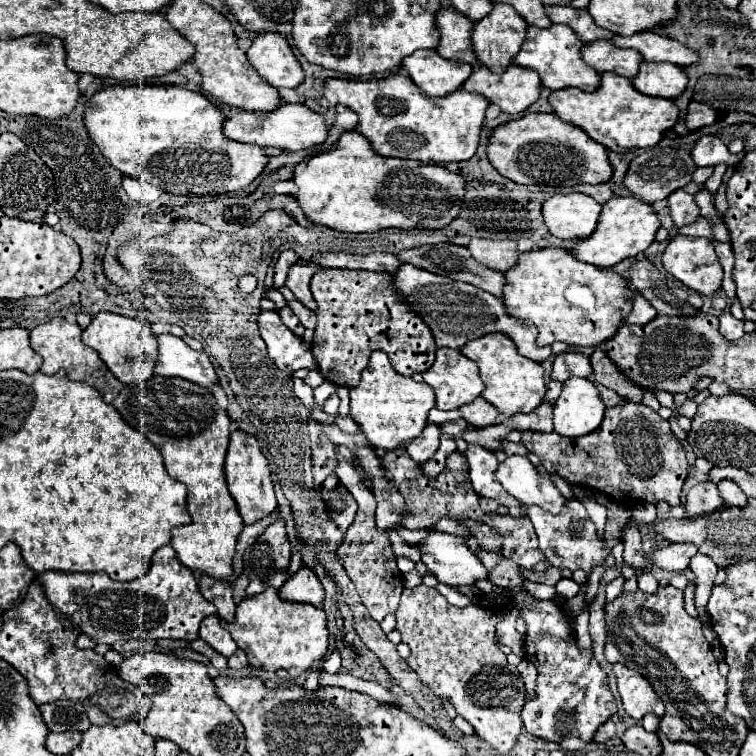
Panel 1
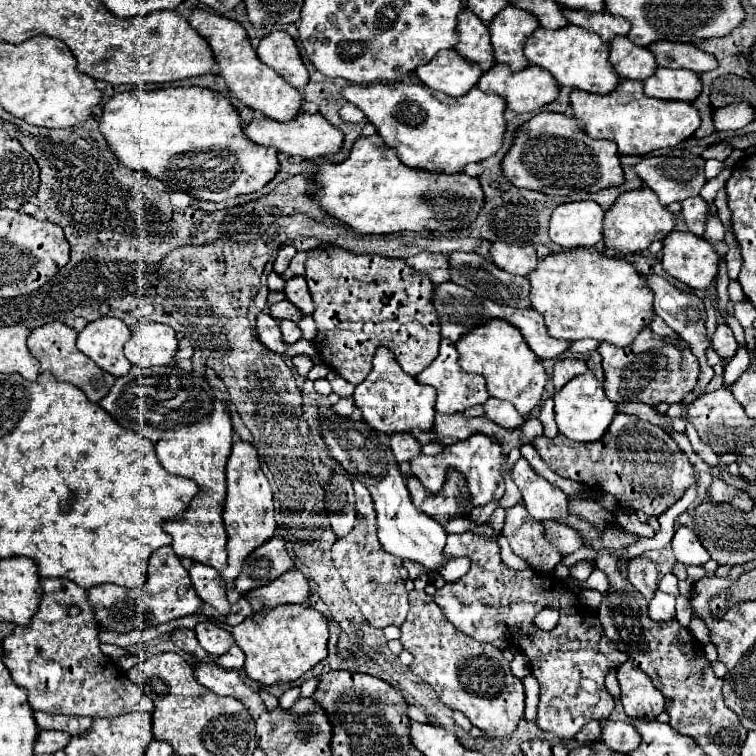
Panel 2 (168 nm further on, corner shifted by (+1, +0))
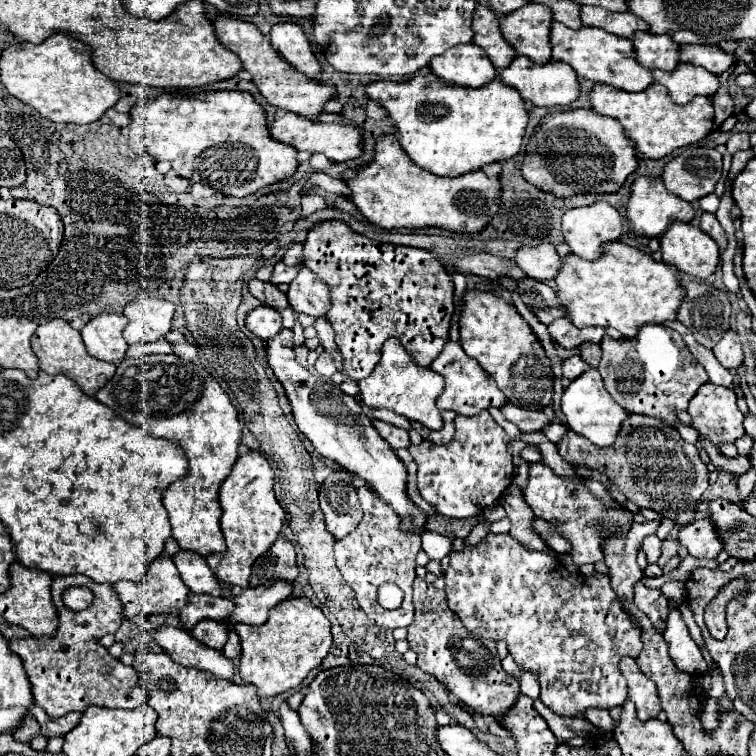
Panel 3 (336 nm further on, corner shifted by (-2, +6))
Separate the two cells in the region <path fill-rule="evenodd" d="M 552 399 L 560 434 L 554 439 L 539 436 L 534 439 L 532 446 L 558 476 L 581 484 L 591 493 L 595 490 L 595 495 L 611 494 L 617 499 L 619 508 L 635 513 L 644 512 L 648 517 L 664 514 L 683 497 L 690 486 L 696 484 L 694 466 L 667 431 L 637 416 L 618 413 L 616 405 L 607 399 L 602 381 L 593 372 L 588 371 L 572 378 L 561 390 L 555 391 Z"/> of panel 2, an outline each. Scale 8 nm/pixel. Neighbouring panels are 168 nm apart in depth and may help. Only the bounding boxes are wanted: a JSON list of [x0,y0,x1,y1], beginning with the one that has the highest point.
[[552,371,618,443],[532,413,697,517]]

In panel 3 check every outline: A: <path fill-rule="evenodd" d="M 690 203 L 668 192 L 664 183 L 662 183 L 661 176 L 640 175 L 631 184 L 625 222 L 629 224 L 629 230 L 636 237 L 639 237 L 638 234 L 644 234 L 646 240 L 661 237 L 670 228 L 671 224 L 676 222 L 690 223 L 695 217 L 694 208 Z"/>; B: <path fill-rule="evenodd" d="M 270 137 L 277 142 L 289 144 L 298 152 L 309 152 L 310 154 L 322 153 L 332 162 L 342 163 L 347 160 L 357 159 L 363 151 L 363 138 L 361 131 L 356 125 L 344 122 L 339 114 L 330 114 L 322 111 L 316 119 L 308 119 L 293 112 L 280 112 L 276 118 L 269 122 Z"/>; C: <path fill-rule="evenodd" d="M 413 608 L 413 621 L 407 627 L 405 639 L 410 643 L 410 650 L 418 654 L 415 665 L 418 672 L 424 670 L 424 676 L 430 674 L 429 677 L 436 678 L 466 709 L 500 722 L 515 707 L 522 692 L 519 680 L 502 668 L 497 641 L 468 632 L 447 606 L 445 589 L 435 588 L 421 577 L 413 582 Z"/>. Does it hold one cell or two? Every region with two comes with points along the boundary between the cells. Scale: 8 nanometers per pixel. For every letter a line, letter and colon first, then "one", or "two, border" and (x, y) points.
A: one
B: one
C: one

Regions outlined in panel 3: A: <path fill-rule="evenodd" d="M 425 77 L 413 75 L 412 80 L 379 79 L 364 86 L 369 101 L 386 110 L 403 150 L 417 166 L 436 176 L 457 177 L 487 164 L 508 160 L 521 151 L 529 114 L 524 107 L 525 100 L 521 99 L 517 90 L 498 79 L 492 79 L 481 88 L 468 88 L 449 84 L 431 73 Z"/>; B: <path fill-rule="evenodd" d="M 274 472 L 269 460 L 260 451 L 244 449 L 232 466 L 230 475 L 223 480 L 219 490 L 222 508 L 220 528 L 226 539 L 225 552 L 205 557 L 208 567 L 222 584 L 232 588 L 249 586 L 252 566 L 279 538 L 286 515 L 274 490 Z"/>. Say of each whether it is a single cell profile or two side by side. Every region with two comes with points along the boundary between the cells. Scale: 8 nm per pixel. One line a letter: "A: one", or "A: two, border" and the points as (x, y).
A: one
B: one

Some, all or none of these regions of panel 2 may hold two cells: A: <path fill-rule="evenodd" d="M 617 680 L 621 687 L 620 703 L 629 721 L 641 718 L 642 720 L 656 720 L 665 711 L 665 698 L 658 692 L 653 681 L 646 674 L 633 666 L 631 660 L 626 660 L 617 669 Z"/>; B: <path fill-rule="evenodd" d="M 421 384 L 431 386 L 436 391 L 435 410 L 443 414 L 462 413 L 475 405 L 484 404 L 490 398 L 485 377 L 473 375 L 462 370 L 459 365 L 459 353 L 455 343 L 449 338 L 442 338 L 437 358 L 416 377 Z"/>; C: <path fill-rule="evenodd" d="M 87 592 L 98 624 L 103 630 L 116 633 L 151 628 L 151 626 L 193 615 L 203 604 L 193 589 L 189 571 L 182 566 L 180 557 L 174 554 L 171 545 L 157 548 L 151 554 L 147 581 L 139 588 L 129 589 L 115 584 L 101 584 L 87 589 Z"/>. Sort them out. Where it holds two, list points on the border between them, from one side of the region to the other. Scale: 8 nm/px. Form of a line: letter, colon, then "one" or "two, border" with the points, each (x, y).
A: one
B: one
C: one

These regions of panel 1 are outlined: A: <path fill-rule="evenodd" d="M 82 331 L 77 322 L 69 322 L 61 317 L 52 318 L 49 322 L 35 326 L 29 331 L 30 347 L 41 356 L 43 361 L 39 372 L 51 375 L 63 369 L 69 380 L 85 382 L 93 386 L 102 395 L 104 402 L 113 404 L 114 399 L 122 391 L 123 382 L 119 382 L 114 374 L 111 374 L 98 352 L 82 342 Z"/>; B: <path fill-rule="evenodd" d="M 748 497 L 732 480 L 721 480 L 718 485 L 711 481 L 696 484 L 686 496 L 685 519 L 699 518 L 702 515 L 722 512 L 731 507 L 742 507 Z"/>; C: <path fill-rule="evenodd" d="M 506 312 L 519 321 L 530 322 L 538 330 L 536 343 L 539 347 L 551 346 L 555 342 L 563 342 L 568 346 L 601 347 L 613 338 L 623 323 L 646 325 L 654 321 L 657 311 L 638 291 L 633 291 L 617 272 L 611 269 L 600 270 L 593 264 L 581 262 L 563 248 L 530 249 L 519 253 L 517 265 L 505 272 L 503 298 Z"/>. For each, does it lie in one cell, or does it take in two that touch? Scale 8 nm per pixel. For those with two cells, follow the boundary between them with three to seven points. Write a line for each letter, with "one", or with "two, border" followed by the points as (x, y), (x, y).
A: one
B: two, border (717, 485), (717, 492), (722, 501), (717, 510)
C: two, border (632, 290), (630, 292), (630, 310), (622, 319), (623, 322)

